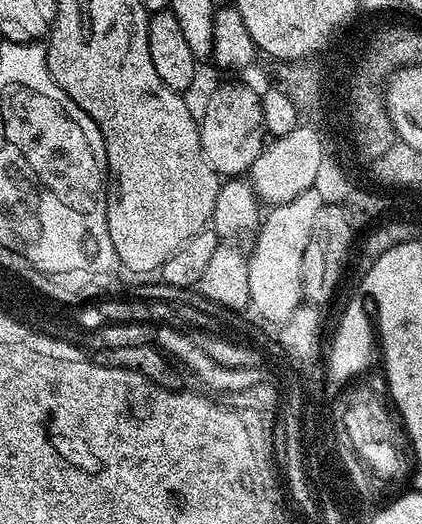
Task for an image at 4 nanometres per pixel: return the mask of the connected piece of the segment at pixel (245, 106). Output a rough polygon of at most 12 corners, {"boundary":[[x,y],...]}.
{"boundary":[[213,90],[199,119],[217,174],[246,174],[265,148],[262,94]]}

